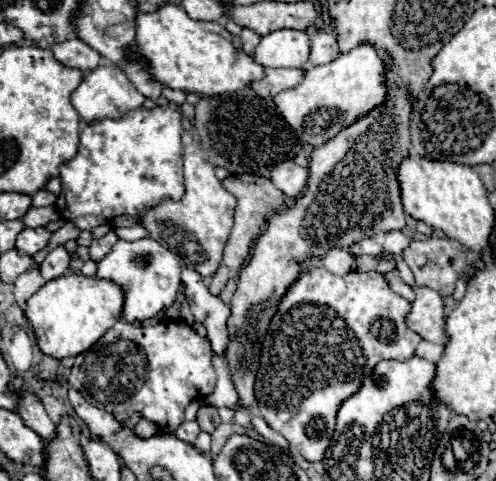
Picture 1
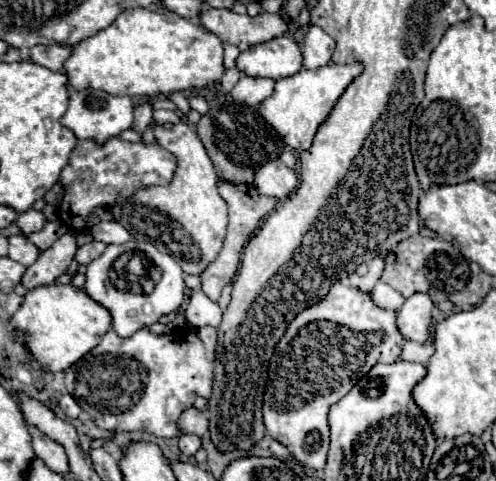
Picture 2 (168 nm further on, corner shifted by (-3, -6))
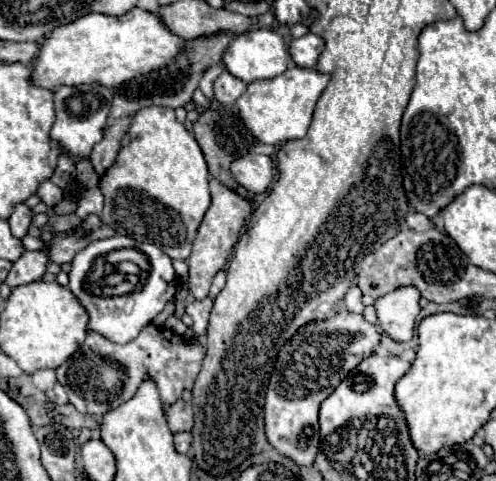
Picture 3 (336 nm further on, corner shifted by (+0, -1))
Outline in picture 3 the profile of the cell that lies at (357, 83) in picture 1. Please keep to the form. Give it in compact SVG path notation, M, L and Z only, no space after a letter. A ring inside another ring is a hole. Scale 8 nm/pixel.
M291 65L285 73L273 79L249 83L245 93L235 101L235 107L239 111L237 115L257 141L279 147L279 143L287 139L301 139L307 135L315 103L327 83L329 75Z

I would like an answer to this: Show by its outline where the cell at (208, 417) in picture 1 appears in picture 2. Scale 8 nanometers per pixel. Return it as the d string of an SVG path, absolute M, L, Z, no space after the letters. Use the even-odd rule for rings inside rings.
M188 408L180 416L180 432L204 436L208 432L208 416L196 408Z

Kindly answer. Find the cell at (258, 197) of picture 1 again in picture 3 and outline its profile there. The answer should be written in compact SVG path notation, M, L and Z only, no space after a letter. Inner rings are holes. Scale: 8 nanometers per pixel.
M211 179L209 187L211 187L211 205L209 205L199 229L197 229L197 237L193 241L193 251L191 251L189 259L187 259L187 265L189 265L189 291L191 291L191 295L195 299L207 297L213 275L225 267L227 257L231 255L233 245L239 239L243 223L251 215L251 203L247 199L243 199L235 191L227 189L225 185L221 185L217 179Z

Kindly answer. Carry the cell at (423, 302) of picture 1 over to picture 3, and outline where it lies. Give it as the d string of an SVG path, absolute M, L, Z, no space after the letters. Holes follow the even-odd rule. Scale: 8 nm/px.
M401 287L389 291L375 301L377 325L393 341L409 341L415 331L415 319L419 315L419 291L413 287Z

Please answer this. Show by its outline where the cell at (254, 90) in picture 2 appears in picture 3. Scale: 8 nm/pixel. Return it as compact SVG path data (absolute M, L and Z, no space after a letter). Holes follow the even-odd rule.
M223 69L221 75L213 83L215 99L223 105L233 105L233 101L243 93L243 89L245 89L245 83L239 81L237 77L233 77L227 69Z

